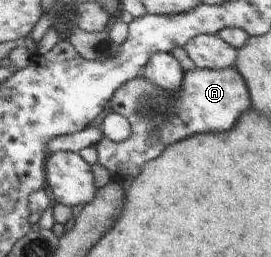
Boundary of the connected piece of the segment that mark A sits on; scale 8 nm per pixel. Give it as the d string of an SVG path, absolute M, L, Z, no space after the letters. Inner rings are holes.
M195 66L192 70L184 72L180 88L175 93L157 87L151 80L141 75L126 81L123 86L117 89L110 101L110 110L128 119L131 133L124 142L111 142L103 136L95 146L98 163L108 167L111 179L121 184L128 177L137 177L147 160L155 159L159 154L162 154L169 144L177 143L195 134L222 132L231 129L237 123L239 116L252 105L247 84L243 76L234 67L209 69Z

